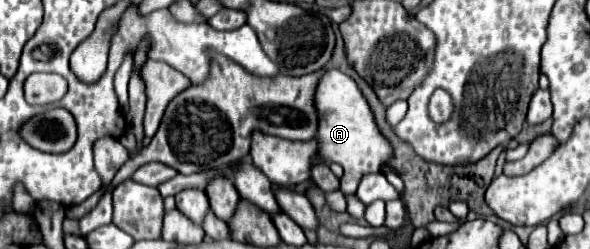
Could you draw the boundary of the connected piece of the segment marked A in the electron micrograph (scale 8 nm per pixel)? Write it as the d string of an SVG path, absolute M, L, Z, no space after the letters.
M326 68L320 76L320 86L316 86L316 110L320 114L316 132L316 154L322 162L336 162L344 168L344 176L340 178L340 192L354 194L364 174L378 172L382 166L388 164L392 148L376 128L372 110L358 90L356 82L336 68Z

